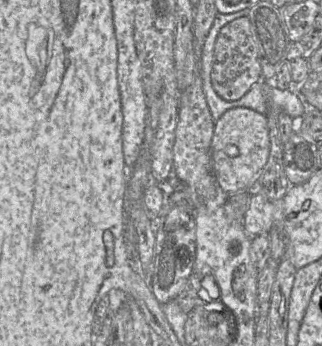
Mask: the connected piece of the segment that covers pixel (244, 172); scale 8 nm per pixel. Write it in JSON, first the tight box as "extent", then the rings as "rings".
{"extent":[211,107,270,194],"rings":[[[246,107],[227,110],[216,122],[211,142],[211,158],[216,179],[227,194],[247,191],[267,163],[270,151],[266,115]]]}

